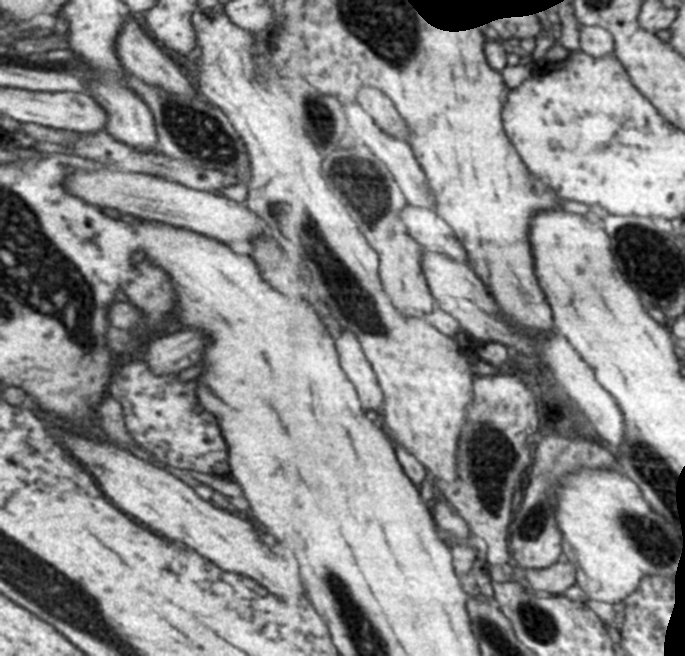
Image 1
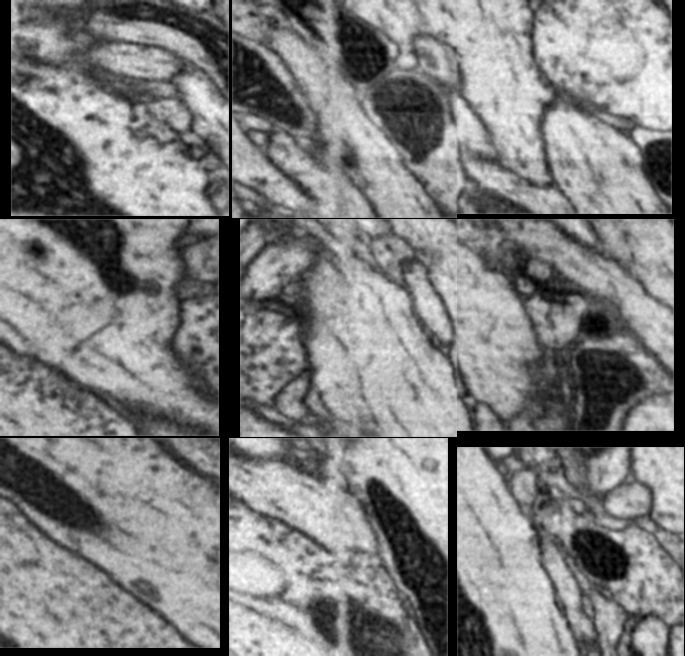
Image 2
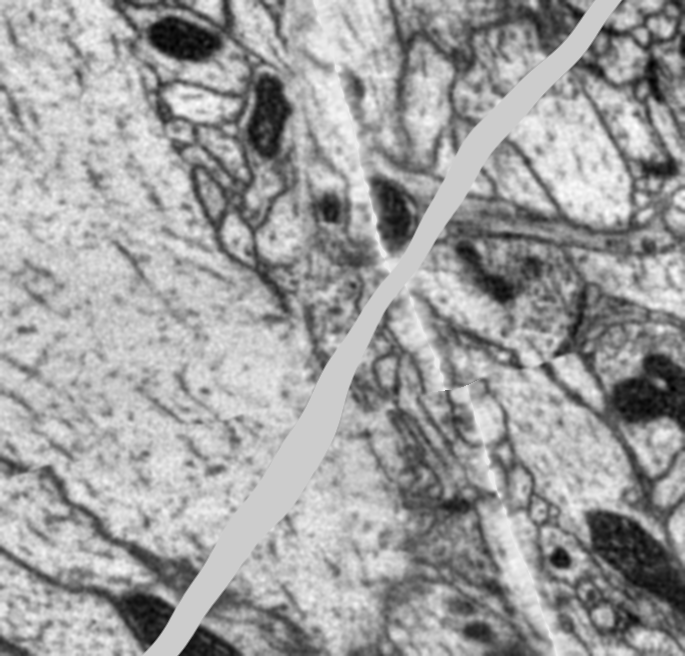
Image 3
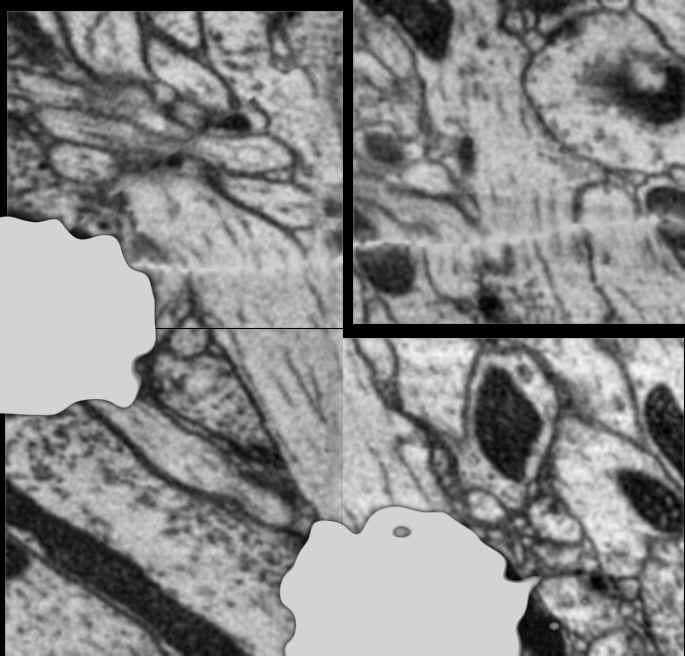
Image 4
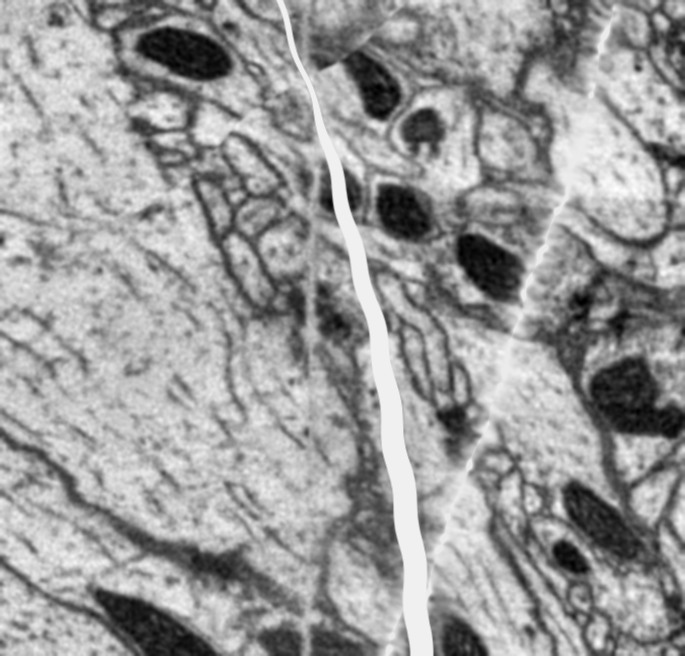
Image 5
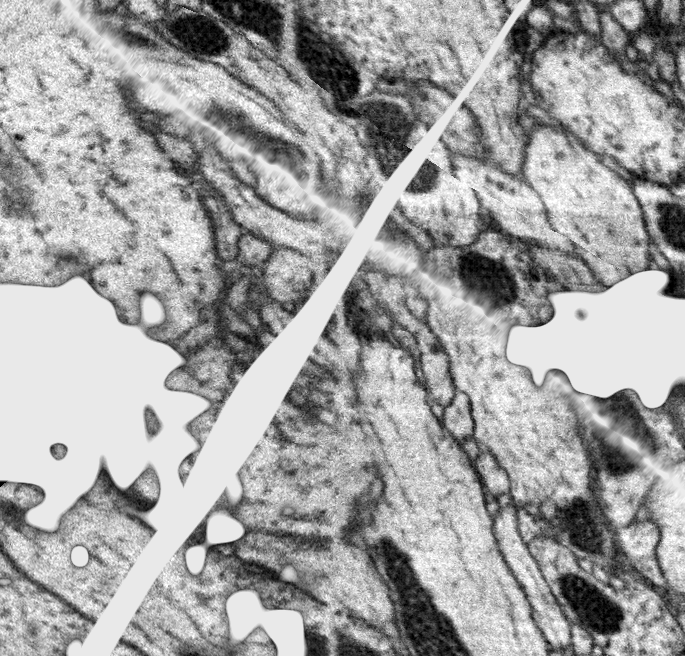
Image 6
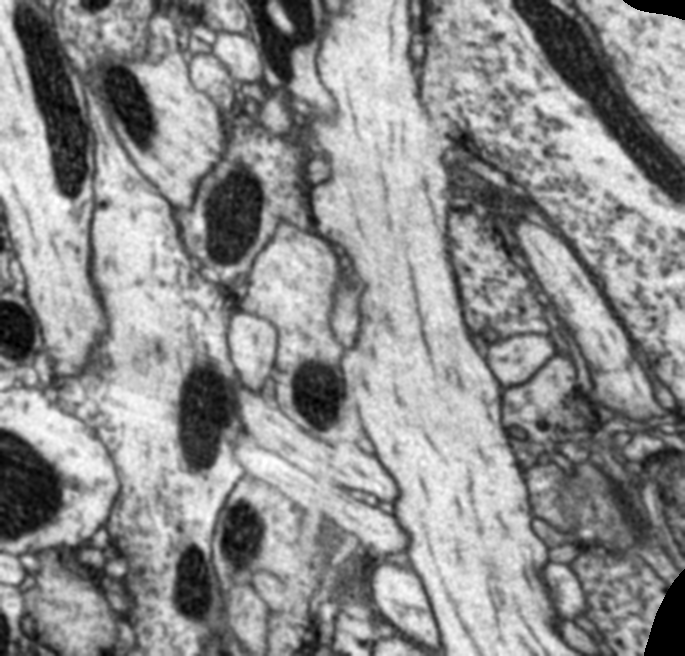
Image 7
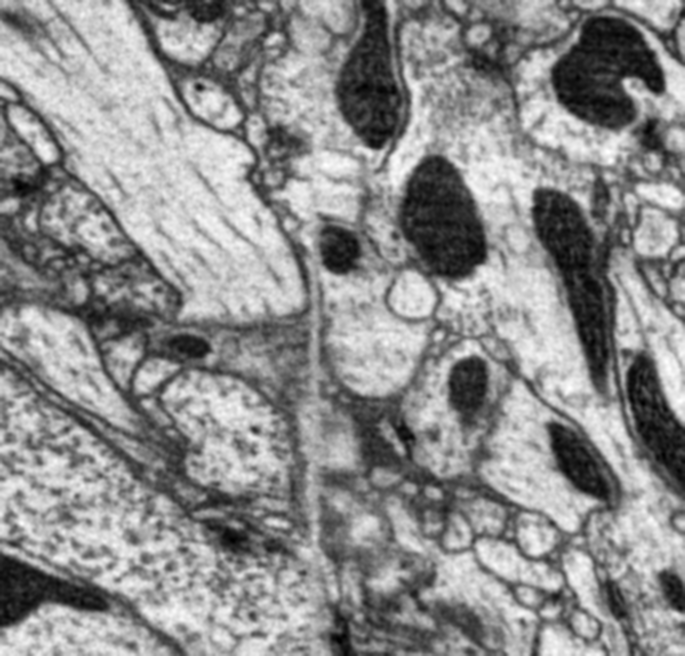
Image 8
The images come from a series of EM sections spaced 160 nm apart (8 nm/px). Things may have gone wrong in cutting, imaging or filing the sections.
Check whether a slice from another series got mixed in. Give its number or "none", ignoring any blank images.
none

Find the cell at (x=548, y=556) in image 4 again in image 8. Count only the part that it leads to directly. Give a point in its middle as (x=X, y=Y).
(x=505, y=559)

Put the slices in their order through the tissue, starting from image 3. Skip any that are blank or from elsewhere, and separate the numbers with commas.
3, 5, 6, 2, 1, 4, 7, 8

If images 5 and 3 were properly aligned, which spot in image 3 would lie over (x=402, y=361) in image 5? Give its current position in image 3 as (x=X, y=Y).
(x=388, y=379)

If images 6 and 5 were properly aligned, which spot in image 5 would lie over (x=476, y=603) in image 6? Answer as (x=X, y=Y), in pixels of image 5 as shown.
(x=477, y=576)

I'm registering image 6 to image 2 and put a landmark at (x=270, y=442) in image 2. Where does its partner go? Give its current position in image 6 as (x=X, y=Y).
(x=277, y=494)

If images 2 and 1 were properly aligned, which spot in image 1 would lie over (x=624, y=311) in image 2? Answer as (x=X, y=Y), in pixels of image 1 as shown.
(x=589, y=398)

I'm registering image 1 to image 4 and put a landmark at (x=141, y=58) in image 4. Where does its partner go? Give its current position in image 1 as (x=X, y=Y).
(x=126, y=71)

